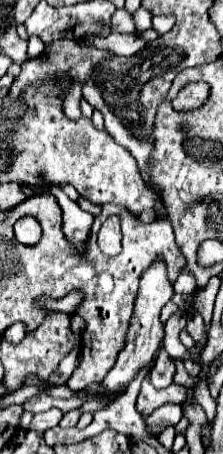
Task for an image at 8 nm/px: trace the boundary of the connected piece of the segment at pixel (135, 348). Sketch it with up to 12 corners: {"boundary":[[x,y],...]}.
{"boundary":[[163,262],[141,278],[125,350],[95,394],[45,386],[53,398],[117,398],[145,368],[173,298]]}

